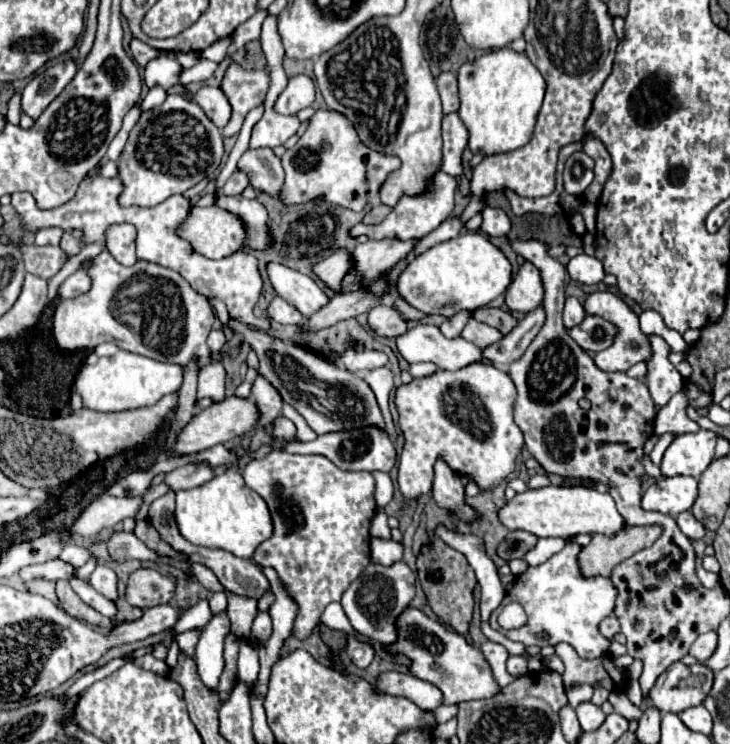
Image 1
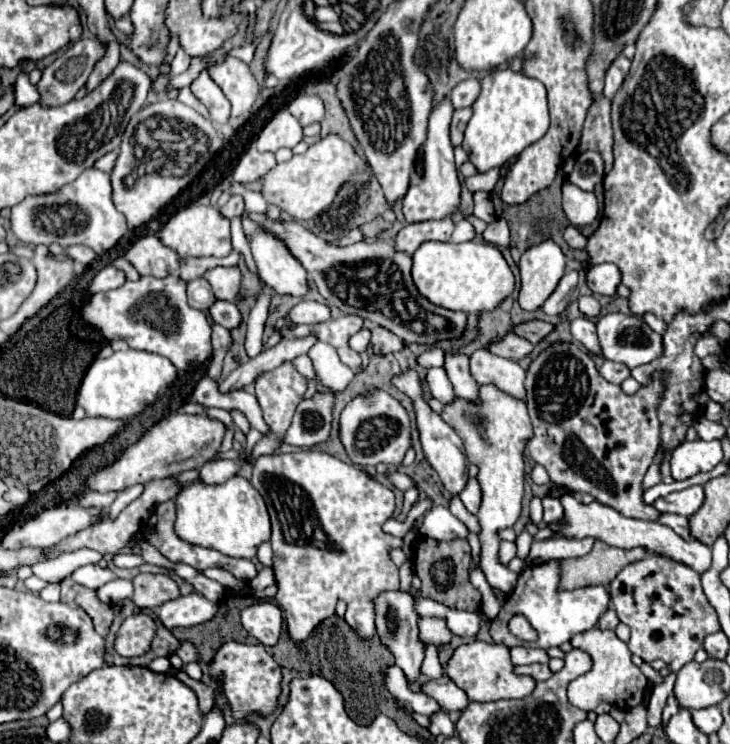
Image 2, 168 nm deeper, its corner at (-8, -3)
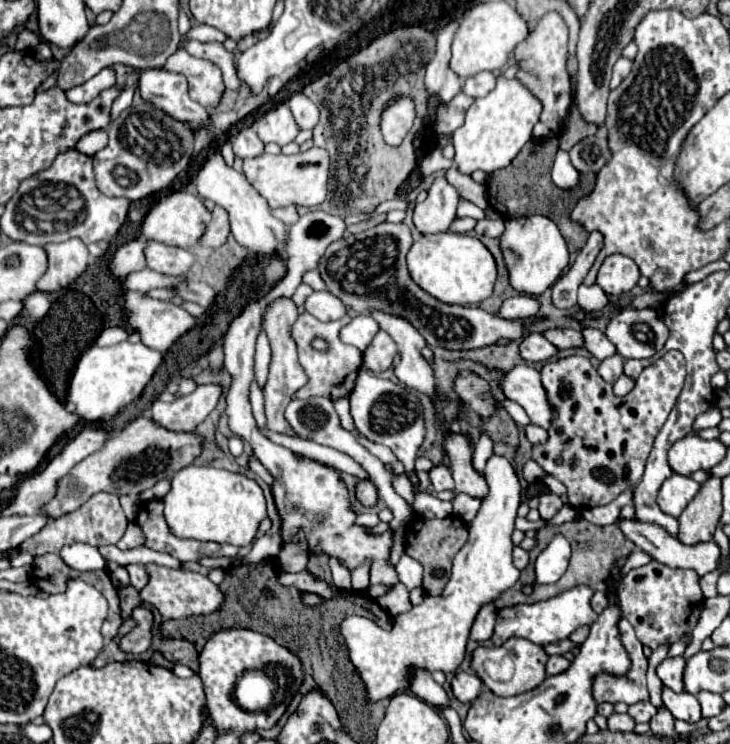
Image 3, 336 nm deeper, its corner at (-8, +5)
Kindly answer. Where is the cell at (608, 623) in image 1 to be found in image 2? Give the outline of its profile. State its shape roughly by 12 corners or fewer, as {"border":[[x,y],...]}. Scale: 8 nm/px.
{"border":[[612,606],[600,616],[598,628],[616,630],[620,620]]}

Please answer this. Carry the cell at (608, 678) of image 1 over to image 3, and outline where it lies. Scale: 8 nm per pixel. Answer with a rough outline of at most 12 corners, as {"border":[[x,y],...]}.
{"border":[[622,618],[622,644],[632,668],[626,676],[598,676],[592,694],[598,704],[630,704],[650,698],[648,658]]}

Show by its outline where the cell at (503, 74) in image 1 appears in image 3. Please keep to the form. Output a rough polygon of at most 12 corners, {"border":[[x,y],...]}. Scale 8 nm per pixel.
{"border":[[516,78],[468,108],[458,172],[506,168],[542,104]]}

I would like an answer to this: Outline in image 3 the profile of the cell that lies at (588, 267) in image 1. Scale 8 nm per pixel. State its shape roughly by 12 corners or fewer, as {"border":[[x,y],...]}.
{"border":[[622,254],[598,270],[596,284],[610,296],[636,288],[640,270]]}

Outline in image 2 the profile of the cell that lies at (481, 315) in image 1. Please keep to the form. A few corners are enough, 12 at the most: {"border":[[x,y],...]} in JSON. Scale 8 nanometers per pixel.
{"border":[[542,320],[522,322],[512,328],[520,338],[538,344],[554,330],[554,324]]}

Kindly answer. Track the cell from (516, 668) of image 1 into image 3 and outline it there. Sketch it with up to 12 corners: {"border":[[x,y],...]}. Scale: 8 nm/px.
{"border":[[550,656],[548,674],[562,674],[570,662],[564,656]]}

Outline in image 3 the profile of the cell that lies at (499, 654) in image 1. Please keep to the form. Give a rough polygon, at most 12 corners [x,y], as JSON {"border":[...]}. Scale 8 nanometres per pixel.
{"border":[[572,640],[544,646],[548,654],[566,654],[576,644]]}

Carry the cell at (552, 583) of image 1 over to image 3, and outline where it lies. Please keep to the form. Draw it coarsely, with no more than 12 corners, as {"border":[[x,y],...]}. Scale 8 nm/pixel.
{"border":[[592,588],[500,610],[494,646],[538,646],[596,622]]}

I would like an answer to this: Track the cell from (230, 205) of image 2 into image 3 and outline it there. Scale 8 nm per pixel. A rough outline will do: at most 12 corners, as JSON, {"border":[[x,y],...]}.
{"border":[[212,210],[208,230],[200,238],[204,248],[220,248],[230,234],[228,212]]}

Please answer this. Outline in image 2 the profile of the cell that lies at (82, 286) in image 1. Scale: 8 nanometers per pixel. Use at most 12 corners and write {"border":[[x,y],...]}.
{"border":[[104,266],[90,282],[90,292],[106,292],[126,282],[114,266]]}

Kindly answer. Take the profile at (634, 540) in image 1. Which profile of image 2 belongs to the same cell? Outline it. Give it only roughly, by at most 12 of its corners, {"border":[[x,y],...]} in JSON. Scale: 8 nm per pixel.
{"border":[[596,540],[590,554],[560,560],[562,588],[608,584],[644,548]]}

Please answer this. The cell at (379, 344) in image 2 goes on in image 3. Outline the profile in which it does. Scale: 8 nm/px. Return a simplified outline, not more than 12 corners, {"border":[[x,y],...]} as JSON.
{"border":[[380,330],[364,352],[364,368],[384,372],[398,350]]}

